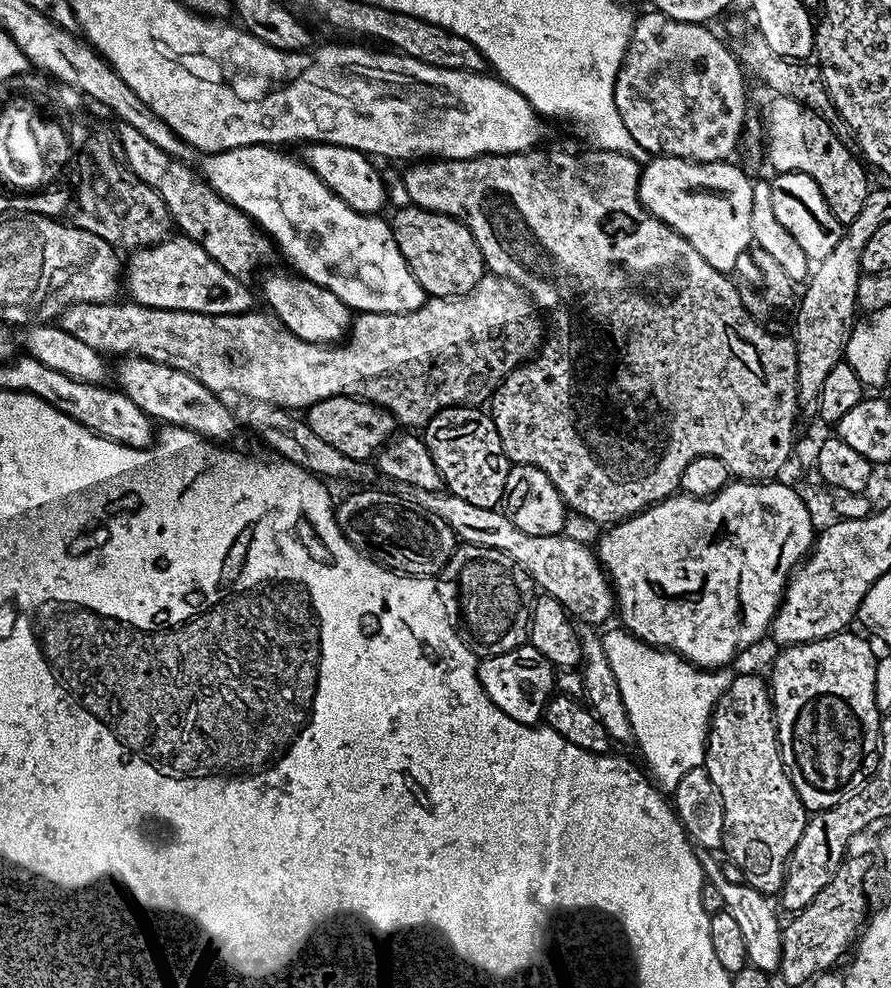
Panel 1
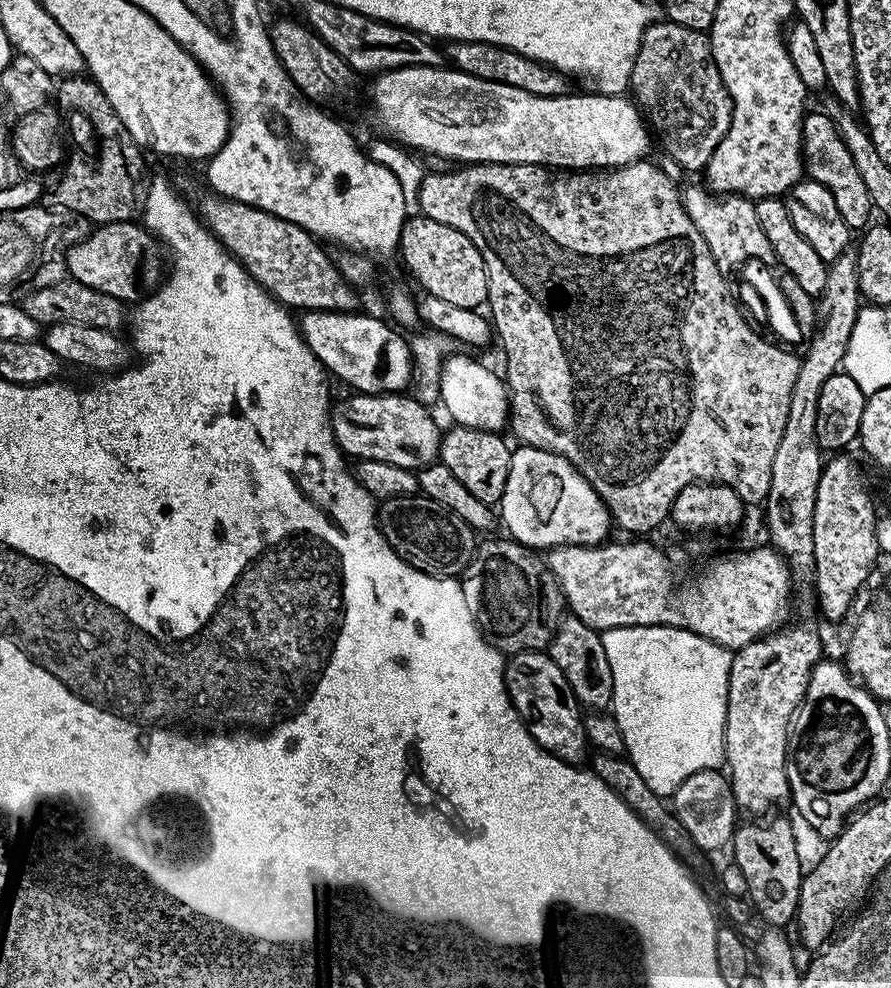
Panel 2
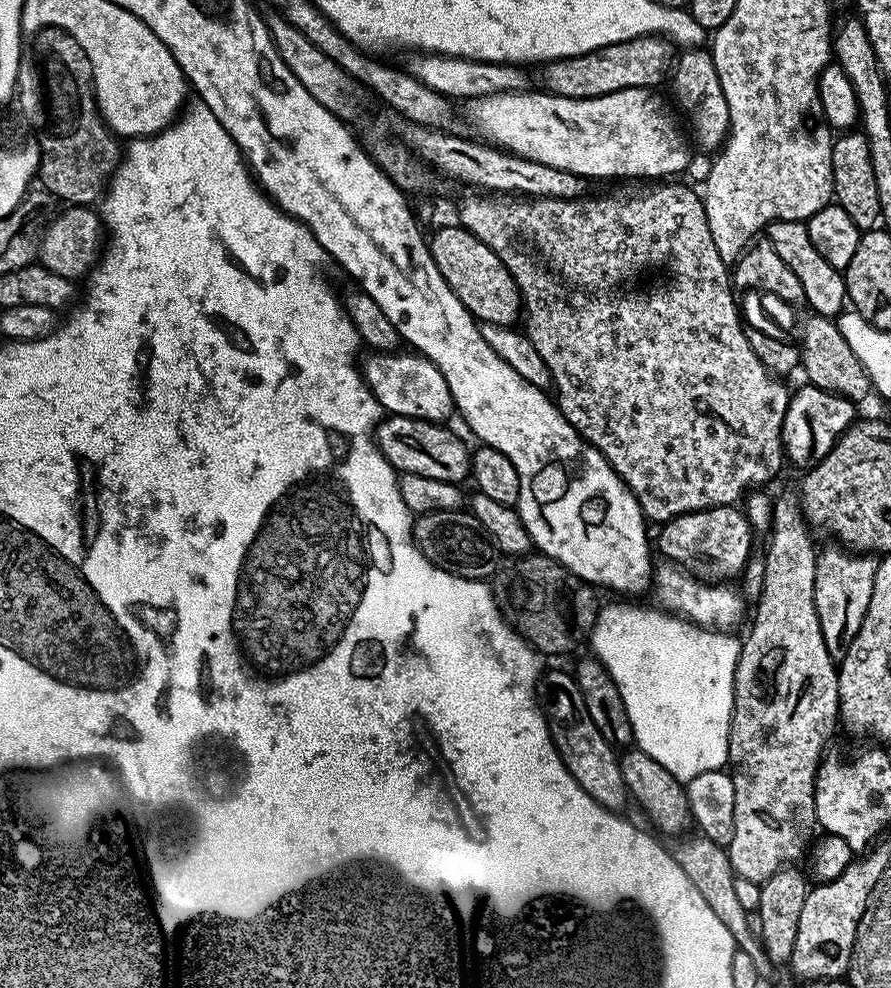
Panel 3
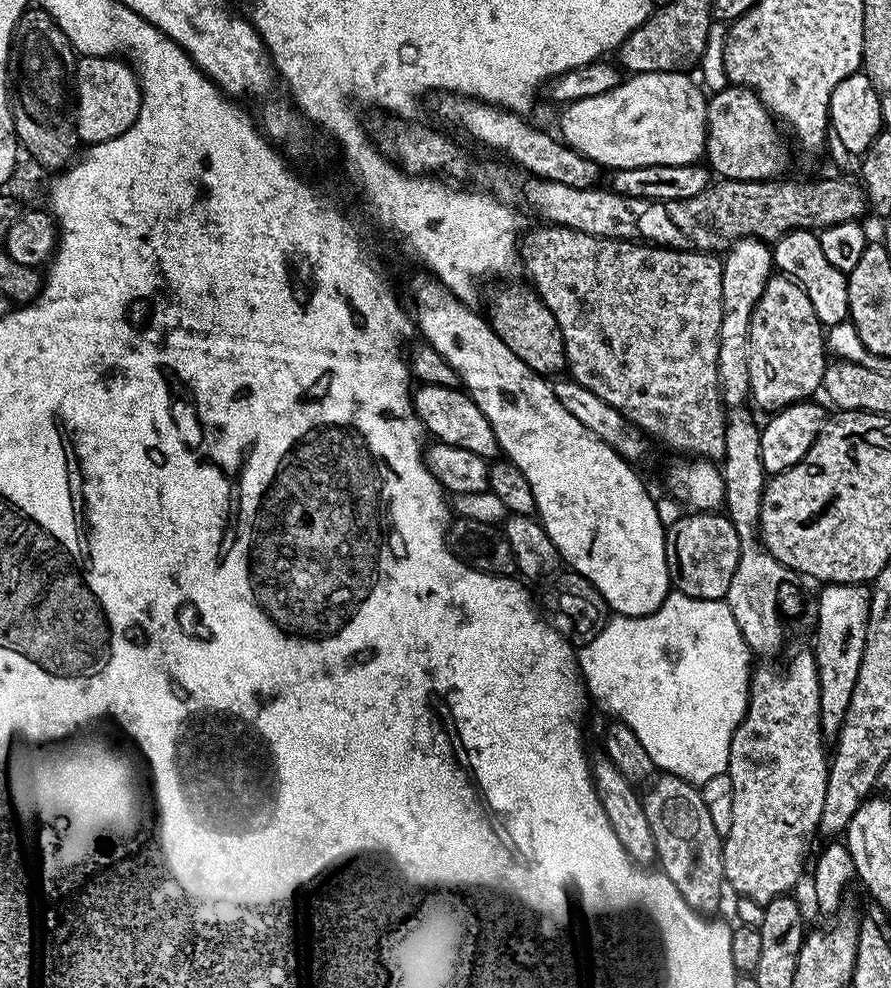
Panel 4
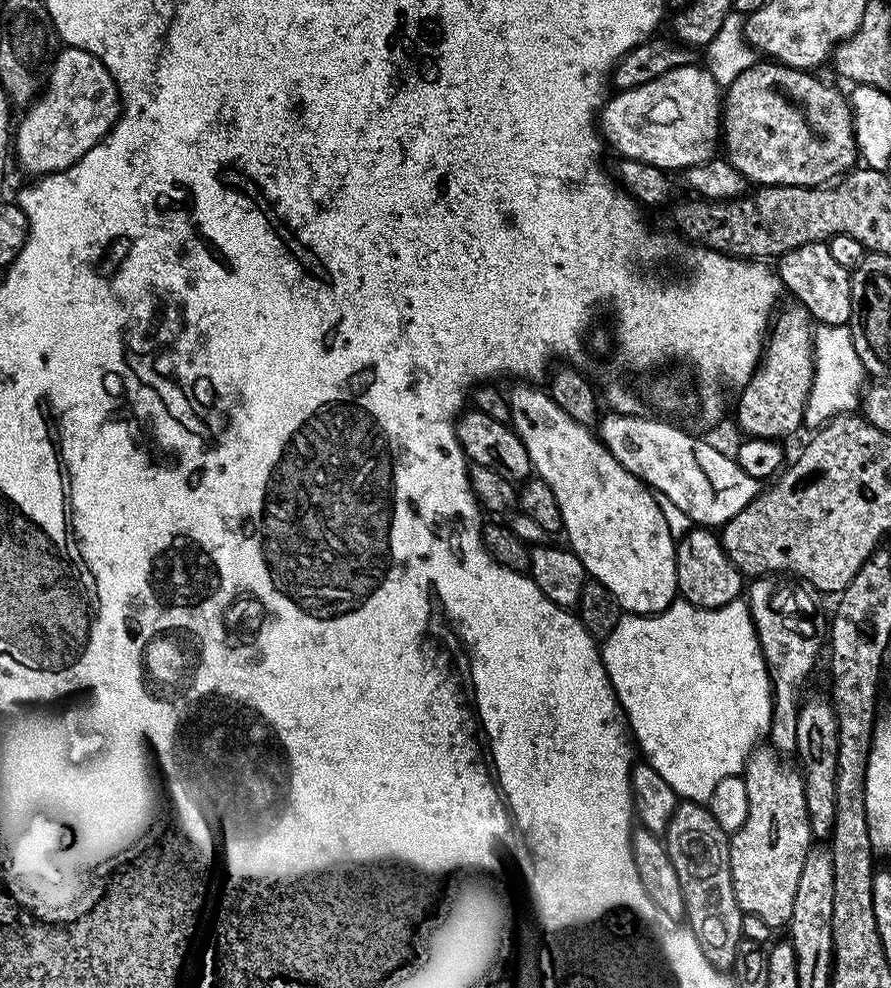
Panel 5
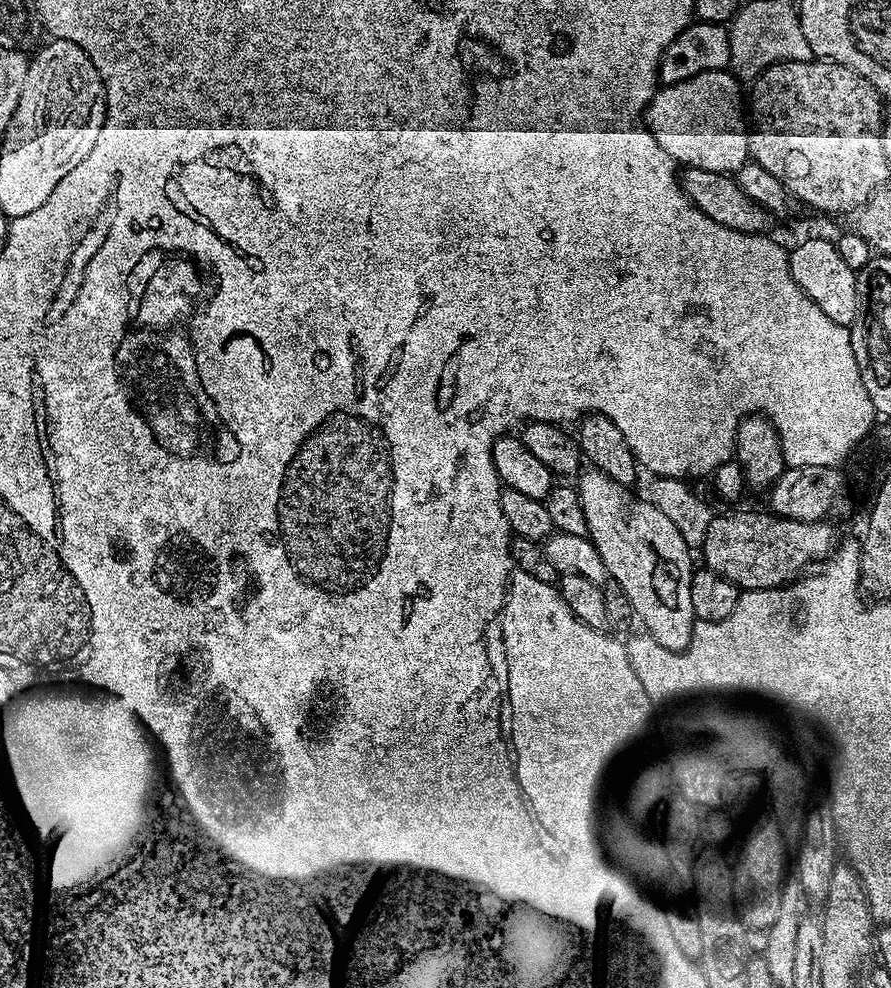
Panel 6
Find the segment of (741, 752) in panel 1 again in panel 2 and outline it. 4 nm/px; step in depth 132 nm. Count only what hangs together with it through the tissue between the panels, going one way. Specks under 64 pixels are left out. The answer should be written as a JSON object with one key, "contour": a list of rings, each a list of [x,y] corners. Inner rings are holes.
{"contour":[[[784,816],[764,820],[761,824],[741,823],[732,836],[731,859],[742,870],[751,900],[759,919],[768,926],[791,925],[796,919],[798,894],[802,879],[800,852],[796,849],[796,832]]]}

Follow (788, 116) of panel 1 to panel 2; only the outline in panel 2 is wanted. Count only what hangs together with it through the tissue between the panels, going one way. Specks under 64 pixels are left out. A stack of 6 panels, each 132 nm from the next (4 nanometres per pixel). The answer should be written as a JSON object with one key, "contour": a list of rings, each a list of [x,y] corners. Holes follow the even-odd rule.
{"contour":[[[822,110],[809,111],[804,117],[804,167],[811,179],[817,180],[826,186],[826,190],[830,190],[830,194],[834,194],[838,214],[842,214],[849,230],[869,227],[873,219],[871,216],[874,216],[870,193],[862,183],[862,174],[858,174],[858,166],[854,166],[854,158],[850,158],[850,150],[846,150],[846,142],[842,142],[835,122]]]}

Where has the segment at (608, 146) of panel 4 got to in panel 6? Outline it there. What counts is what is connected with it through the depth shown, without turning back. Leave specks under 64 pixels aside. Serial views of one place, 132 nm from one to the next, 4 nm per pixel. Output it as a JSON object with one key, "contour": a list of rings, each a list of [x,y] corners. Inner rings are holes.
{"contour":[[[731,71],[723,72],[703,72],[694,78],[686,78],[677,84],[665,84],[652,96],[646,109],[646,127],[652,133],[652,137],[658,142],[658,146],[662,146],[662,150],[666,150],[666,154],[670,154],[670,158],[676,160],[677,165],[684,168],[698,167],[700,170],[716,171],[727,174],[735,174],[736,171],[749,163],[750,157],[748,154],[748,128],[746,127],[746,108],[740,105],[740,88],[741,81],[737,80]]]}

